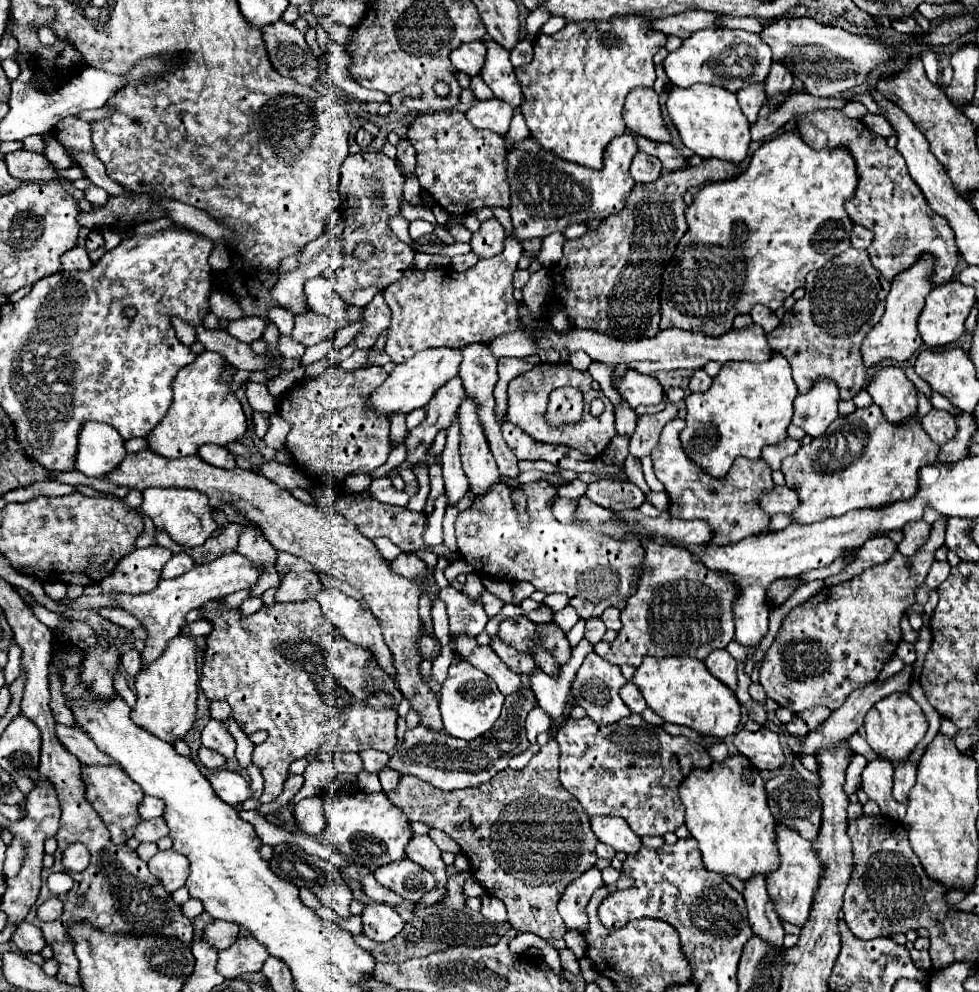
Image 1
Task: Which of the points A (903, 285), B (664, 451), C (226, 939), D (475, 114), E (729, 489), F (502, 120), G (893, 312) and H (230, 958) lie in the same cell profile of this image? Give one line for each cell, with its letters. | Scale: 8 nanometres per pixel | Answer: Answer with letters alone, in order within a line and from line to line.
A G
B E
C
D F
H

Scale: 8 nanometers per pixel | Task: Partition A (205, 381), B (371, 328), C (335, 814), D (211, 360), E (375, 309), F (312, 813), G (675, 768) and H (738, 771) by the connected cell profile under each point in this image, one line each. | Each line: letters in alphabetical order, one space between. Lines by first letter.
A D
B E
C
F
G
H

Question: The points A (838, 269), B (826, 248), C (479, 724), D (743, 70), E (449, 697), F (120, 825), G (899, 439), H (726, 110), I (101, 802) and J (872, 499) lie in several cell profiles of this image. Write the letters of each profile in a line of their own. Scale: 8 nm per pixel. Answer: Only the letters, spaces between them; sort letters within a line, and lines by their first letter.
A
B
C E
D
F I
G J
H

